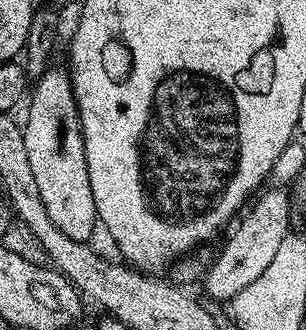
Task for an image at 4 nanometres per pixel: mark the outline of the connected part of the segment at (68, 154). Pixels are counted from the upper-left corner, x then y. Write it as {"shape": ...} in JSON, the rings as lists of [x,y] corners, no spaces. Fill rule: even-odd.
{"shape":[[[48,65],[47,71],[30,91],[26,103],[27,122],[22,123],[25,150],[29,152],[29,164],[33,167],[33,177],[37,179],[37,189],[41,191],[41,204],[45,204],[45,212],[49,212],[53,224],[57,224],[69,240],[90,243],[95,226],[97,230],[97,215],[85,160],[83,129],[71,75],[64,67],[62,70],[55,65]]]}

